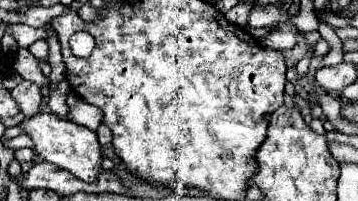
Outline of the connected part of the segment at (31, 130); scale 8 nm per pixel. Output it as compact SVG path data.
M35 114L33 118L25 118L19 126L23 128L23 132L27 136L31 136L37 154L45 162L51 162L63 170L69 170L75 178L79 178L83 182L93 182L103 172L103 166L101 166L103 154L101 154L97 134L93 130L79 126L71 120L59 118L55 114Z

